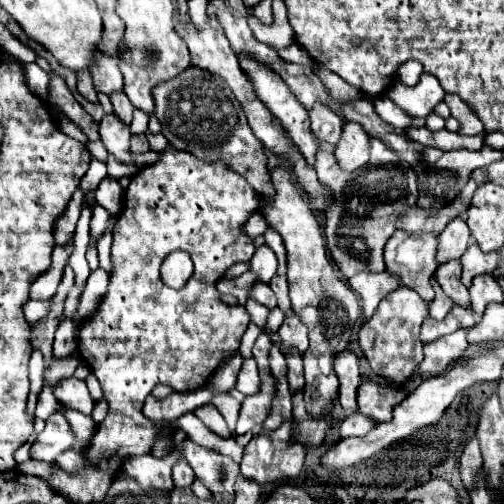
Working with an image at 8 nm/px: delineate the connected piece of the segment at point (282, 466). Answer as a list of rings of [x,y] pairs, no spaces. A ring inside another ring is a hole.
[[[283,422],[273,432],[261,432],[259,436],[253,436],[253,440],[245,446],[245,456],[241,462],[241,474],[249,480],[255,480],[257,484],[271,484],[271,482],[285,482],[293,480],[301,474],[303,462],[305,462],[305,446],[291,442],[291,430],[293,422]]]

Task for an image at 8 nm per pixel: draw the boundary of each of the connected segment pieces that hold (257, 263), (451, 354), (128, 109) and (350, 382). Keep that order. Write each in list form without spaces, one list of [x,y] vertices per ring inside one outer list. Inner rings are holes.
[[[263,244],[255,250],[255,256],[251,258],[251,270],[255,270],[259,274],[259,282],[269,282],[275,276],[277,258],[267,244]]]
[[[459,330],[459,332],[453,332],[451,336],[443,336],[443,340],[425,344],[425,360],[419,366],[421,374],[425,378],[445,374],[451,364],[465,358],[467,348],[469,348],[467,330]]]
[[[119,90],[119,92],[113,92],[111,96],[111,102],[113,102],[113,108],[115,108],[115,112],[125,120],[125,124],[129,124],[131,122],[131,114],[133,114],[133,104],[129,102],[129,98],[125,96],[125,92],[123,90]]]
[[[343,352],[343,356],[335,360],[335,372],[339,376],[339,404],[349,412],[357,412],[357,388],[361,384],[357,356]]]

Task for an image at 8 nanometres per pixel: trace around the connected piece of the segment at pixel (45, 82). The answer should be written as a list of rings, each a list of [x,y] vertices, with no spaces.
[[[27,64],[25,72],[27,72],[27,82],[31,86],[31,92],[37,94],[41,100],[45,100],[47,86],[49,86],[49,74],[45,70],[41,70],[37,64]]]

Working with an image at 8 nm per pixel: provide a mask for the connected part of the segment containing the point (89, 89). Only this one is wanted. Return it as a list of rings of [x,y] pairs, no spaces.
[[[83,70],[77,74],[77,90],[91,102],[97,102],[97,92],[95,92],[95,86],[93,86],[93,80],[91,80],[91,74],[89,70]]]

